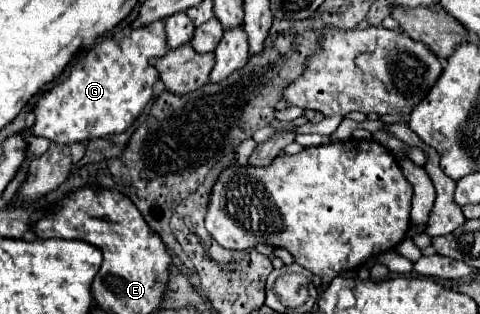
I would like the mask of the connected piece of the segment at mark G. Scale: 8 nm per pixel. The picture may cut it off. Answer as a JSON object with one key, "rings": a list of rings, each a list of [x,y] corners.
{"rings":[[[163,22],[145,28],[133,28],[129,38],[105,38],[83,60],[73,66],[70,76],[39,98],[35,108],[35,136],[49,138],[55,144],[87,142],[89,138],[105,138],[125,132],[141,116],[153,98],[153,84],[159,80],[149,58],[167,52],[167,34]]]}

